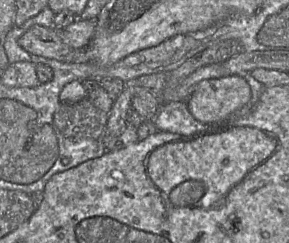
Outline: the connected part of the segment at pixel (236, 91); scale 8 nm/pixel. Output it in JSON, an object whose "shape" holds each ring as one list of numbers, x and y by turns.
{"shape":[[230,75,200,82,187,100,195,119,208,125,225,125,233,113,251,99,251,89,241,75]]}

